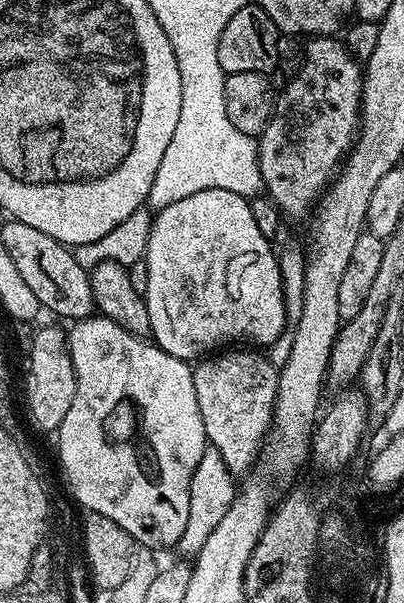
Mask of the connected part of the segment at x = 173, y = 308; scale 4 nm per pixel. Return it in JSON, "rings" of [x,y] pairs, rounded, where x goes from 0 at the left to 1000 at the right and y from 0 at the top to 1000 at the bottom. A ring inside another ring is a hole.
{"rings":[[[505,313],[500,318],[480,320],[478,325],[433,333],[431,338],[411,340],[408,345],[389,348],[366,380],[366,413],[361,418],[366,444],[371,446],[361,494],[371,519],[371,539],[376,541],[371,556],[386,574],[443,595],[493,599],[522,590],[527,584],[557,572],[601,570],[594,569],[601,562],[616,562],[624,569],[653,569],[651,572],[681,569],[696,556],[705,554],[713,542],[708,526],[713,509],[700,493],[700,466],[693,458],[686,418],[678,410],[673,416],[673,408],[676,405],[649,386],[649,380],[639,380],[639,371],[629,368],[621,335],[611,328],[592,325],[589,320],[574,320],[559,313]]]}

